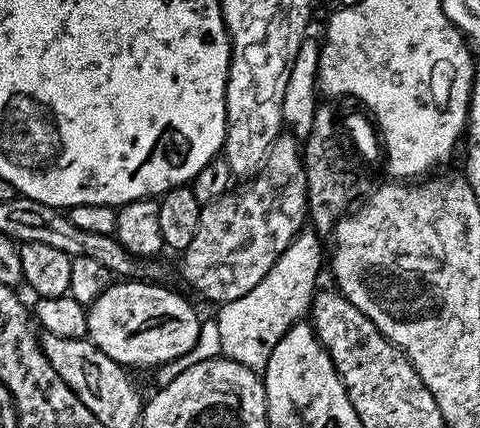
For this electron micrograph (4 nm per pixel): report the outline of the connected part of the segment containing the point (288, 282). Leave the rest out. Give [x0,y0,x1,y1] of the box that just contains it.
[216,230,326,373]

